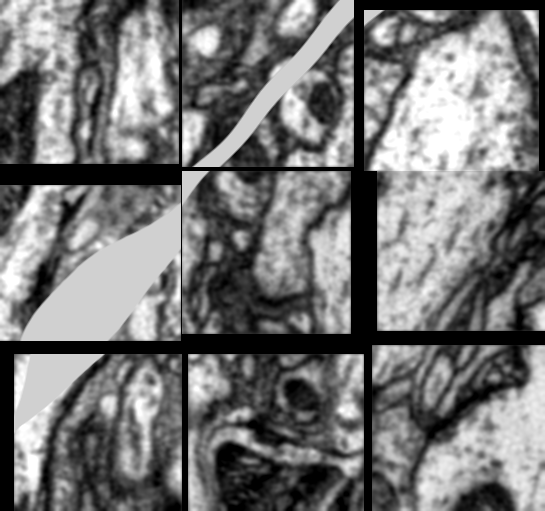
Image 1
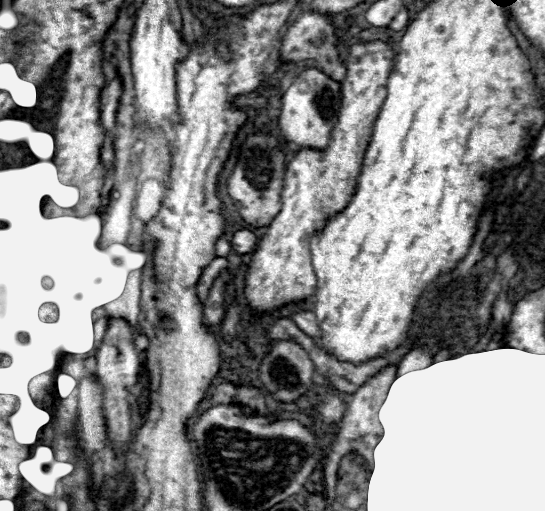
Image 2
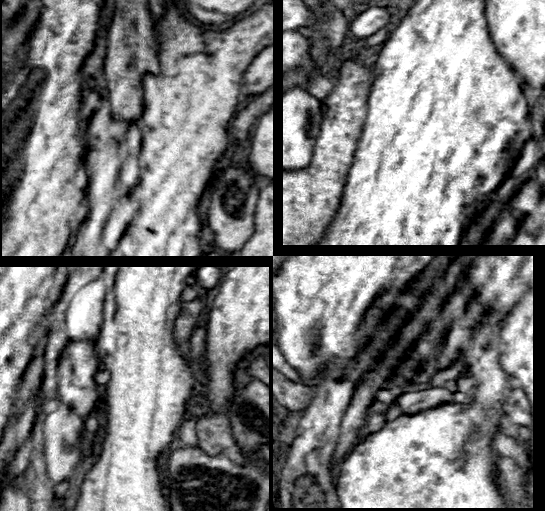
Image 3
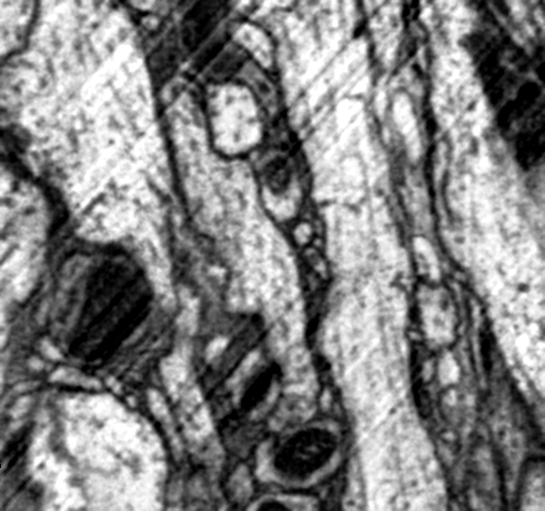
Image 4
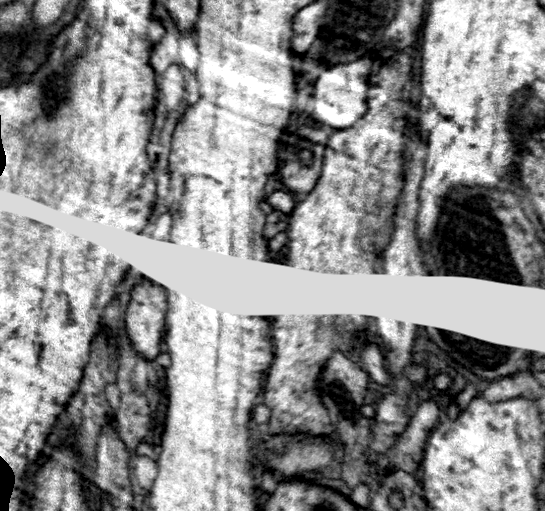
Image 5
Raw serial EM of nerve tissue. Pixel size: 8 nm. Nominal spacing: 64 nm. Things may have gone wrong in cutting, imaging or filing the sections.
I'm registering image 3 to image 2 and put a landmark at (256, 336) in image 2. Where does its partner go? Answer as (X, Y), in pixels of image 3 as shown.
(219, 370)

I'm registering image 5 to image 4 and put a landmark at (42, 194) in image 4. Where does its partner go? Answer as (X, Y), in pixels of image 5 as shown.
(539, 145)

